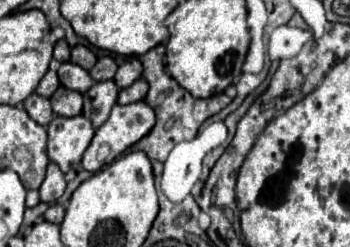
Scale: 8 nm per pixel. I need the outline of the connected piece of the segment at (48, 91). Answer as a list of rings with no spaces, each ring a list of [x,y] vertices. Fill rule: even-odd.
[[[50,69],[50,71],[42,77],[42,81],[38,83],[36,93],[38,93],[38,95],[44,95],[44,97],[50,97],[50,95],[58,89],[58,85],[60,85],[58,75],[56,75],[56,71],[52,71],[52,69]]]

